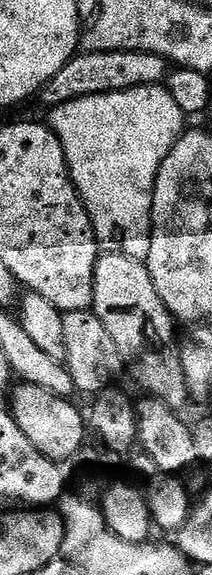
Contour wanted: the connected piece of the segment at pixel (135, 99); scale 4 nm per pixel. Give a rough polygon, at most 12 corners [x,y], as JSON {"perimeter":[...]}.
{"perimeter":[[167,86],[53,107],[105,252],[147,260],[154,181],[184,134]]}

